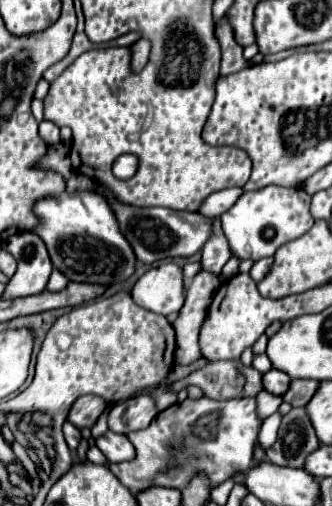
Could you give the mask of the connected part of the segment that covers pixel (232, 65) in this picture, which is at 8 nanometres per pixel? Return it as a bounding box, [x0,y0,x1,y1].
[218,17,248,75]

